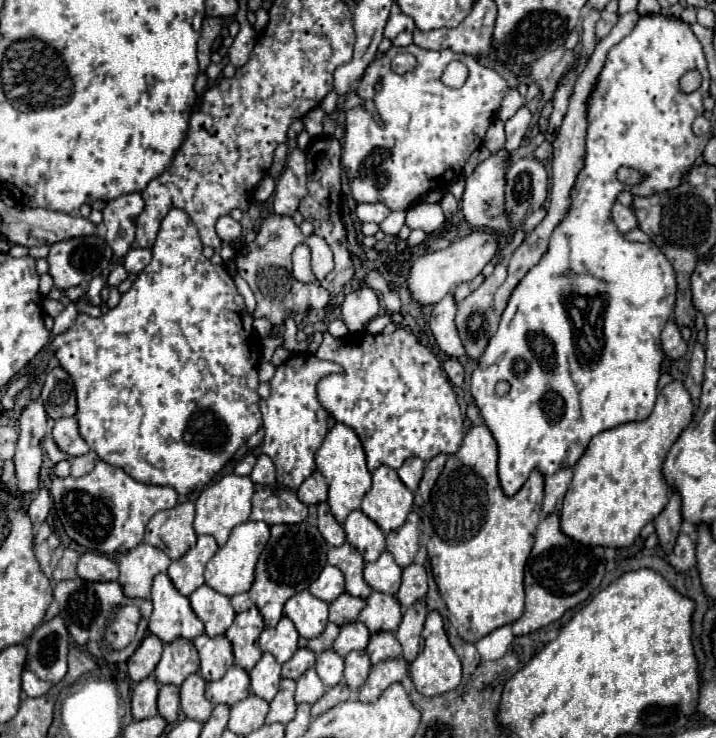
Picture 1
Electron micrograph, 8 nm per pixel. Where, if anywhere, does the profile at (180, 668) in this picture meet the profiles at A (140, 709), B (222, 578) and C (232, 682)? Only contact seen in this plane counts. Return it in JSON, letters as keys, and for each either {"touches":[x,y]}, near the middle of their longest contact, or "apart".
{"A":{"touches":[156,679]},"B":"apart","C":"apart"}

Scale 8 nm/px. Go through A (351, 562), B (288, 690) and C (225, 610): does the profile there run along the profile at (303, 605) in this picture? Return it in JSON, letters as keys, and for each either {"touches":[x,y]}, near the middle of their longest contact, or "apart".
{"A":"apart","B":"apart","C":"apart"}

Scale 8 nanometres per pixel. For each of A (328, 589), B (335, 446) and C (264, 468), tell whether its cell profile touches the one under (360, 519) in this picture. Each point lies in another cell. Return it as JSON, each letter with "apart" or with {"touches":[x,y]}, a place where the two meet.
{"A":"apart","B":{"touches":[348,515]},"C":"apart"}

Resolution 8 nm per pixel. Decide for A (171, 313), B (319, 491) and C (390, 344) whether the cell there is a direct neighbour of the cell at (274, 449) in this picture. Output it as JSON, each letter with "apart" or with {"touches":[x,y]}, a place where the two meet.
{"A":{"touches":[261,413]},"B":{"touches":[306,478]},"C":{"touches":[326,376]}}

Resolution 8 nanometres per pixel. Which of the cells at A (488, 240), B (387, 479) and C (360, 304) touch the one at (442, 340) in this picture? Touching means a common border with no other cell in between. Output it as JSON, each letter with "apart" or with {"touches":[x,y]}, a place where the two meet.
{"A":{"touches":[441,299]},"B":"apart","C":"apart"}

